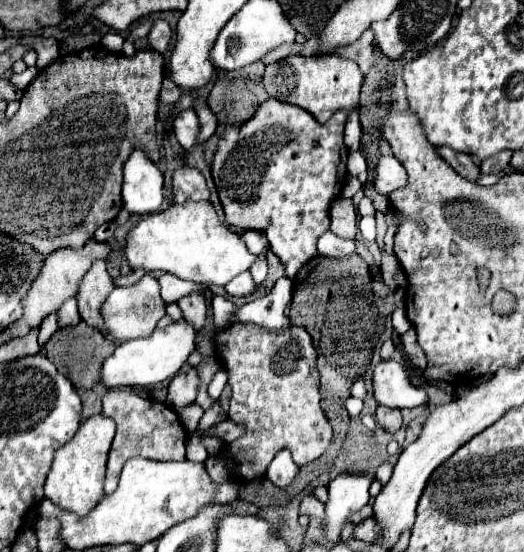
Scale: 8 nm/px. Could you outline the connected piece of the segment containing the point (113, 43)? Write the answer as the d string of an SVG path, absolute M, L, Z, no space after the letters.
M107 33L101 37L101 47L105 47L109 53L119 53L125 39L119 33Z

